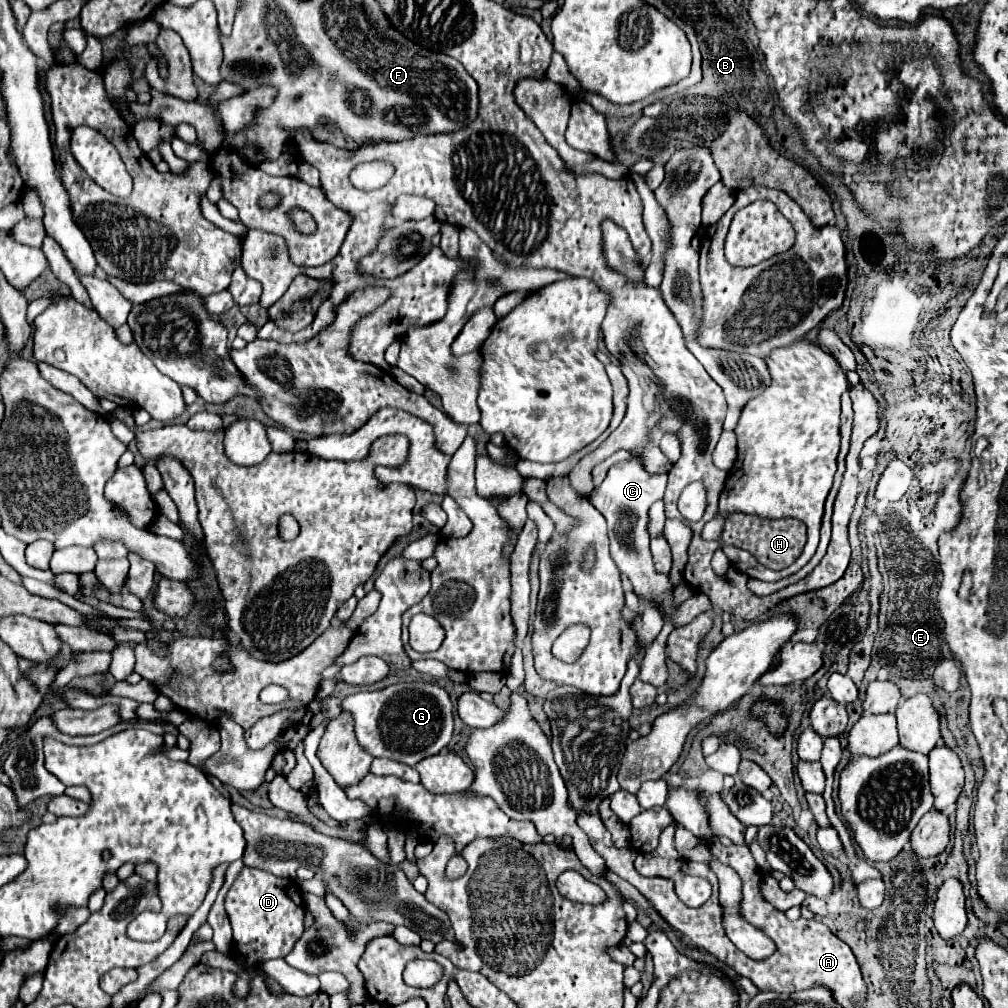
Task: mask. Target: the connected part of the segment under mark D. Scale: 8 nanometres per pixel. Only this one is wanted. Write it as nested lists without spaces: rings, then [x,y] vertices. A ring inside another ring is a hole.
[[[245,867],[227,893],[225,909],[229,915],[235,941],[235,955],[247,967],[257,967],[261,961],[287,955],[303,933],[305,905],[295,883],[287,883],[267,871]]]

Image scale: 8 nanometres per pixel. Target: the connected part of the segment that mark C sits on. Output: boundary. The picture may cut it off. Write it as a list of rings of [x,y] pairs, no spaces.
[[[633,457],[631,461],[621,461],[615,469],[609,469],[605,481],[593,489],[589,495],[591,505],[607,519],[609,525],[609,541],[611,541],[611,557],[625,573],[631,583],[633,591],[639,599],[655,603],[667,621],[673,623],[673,627],[683,627],[689,625],[697,615],[705,613],[711,609],[711,601],[705,593],[695,593],[683,603],[675,605],[675,595],[673,589],[667,589],[667,575],[657,573],[651,561],[651,551],[649,551],[649,533],[647,533],[647,511],[649,507],[663,499],[667,487],[667,475],[651,475],[643,469],[641,461]]]

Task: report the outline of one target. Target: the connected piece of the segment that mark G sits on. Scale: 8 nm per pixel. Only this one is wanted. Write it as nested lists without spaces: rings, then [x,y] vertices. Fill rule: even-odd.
[[[399,681],[379,691],[359,691],[355,695],[349,695],[341,701],[341,707],[343,711],[351,713],[355,721],[355,735],[373,757],[387,757],[405,765],[417,765],[421,759],[437,755],[441,749],[445,749],[453,737],[453,703],[449,699],[449,693],[437,683]]]

